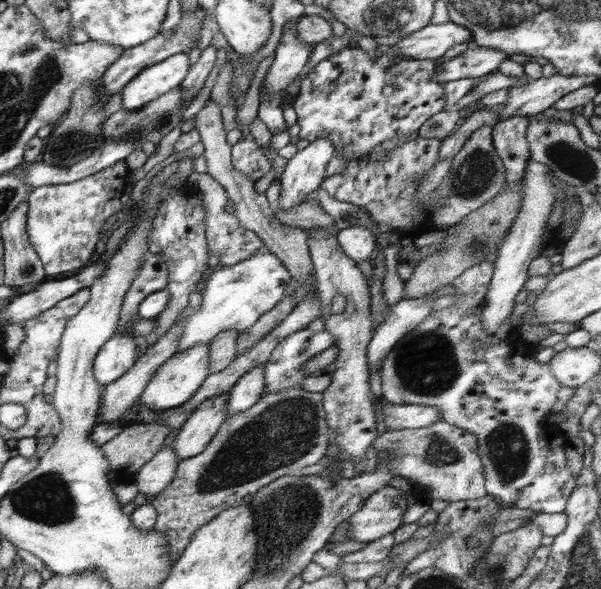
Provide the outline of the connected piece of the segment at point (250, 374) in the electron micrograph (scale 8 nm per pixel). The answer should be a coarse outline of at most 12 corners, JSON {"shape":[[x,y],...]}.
{"shape":[[264,364],[229,390],[227,417],[244,412],[266,389]]}

